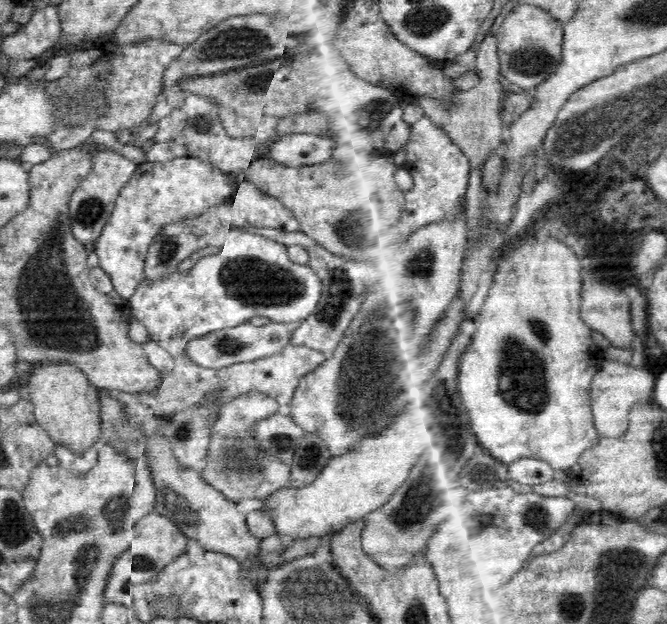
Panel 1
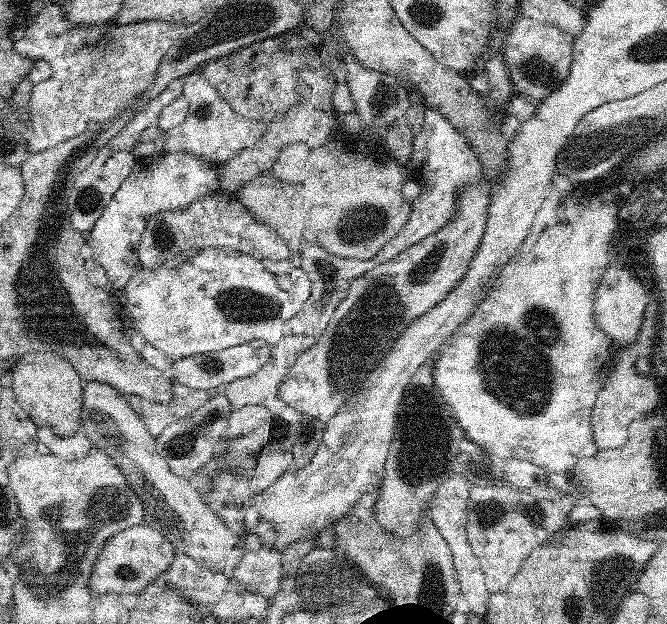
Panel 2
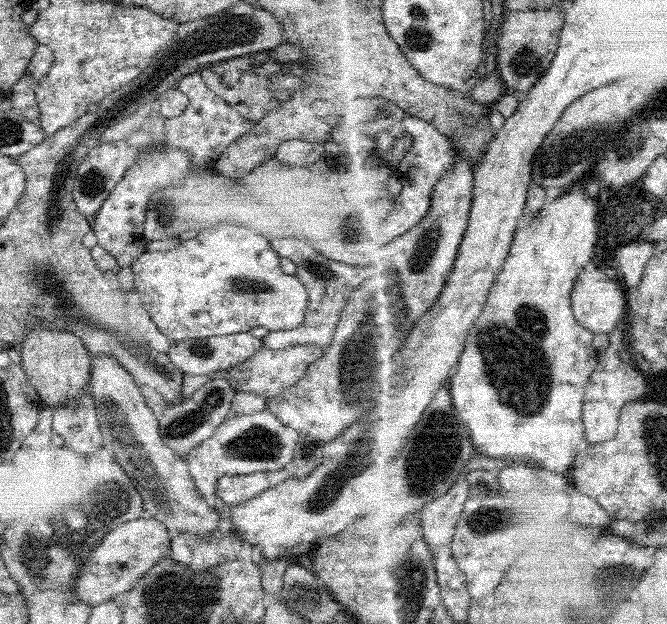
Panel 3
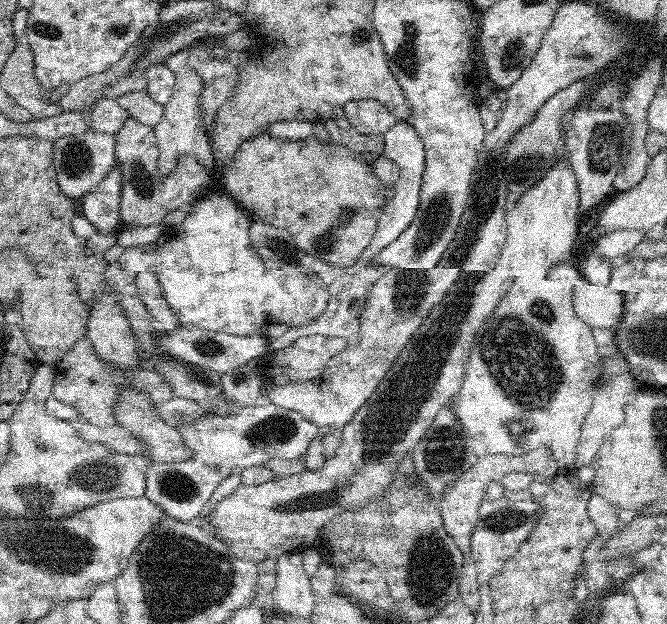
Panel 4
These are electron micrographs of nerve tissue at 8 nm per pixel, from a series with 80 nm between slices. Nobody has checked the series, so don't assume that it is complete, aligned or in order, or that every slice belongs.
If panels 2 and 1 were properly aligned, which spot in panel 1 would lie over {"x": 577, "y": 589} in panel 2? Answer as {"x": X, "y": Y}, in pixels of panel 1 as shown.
{"x": 579, "y": 585}

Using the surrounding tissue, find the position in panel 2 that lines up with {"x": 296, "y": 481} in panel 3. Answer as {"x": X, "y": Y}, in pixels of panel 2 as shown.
{"x": 301, "y": 459}

